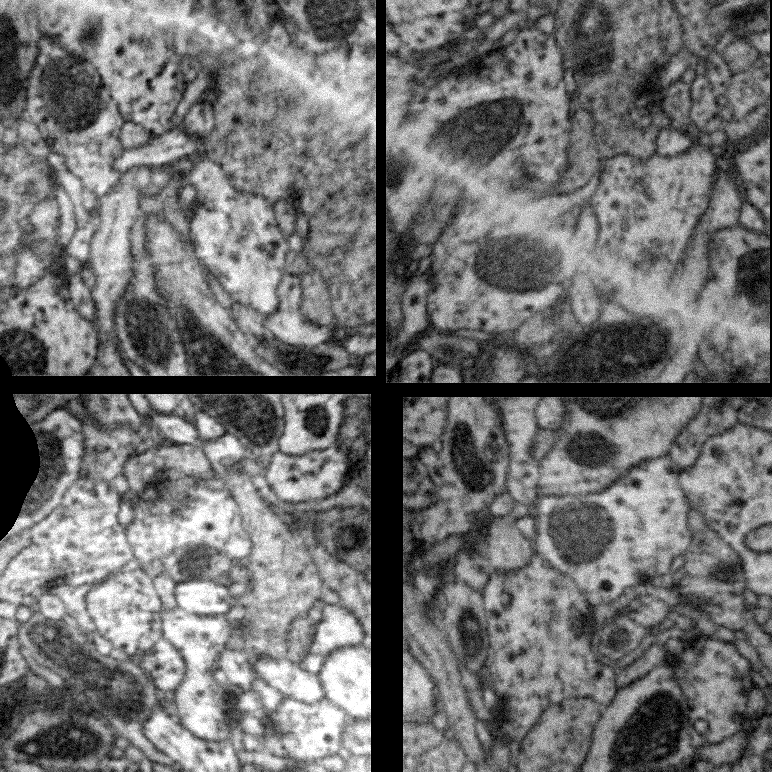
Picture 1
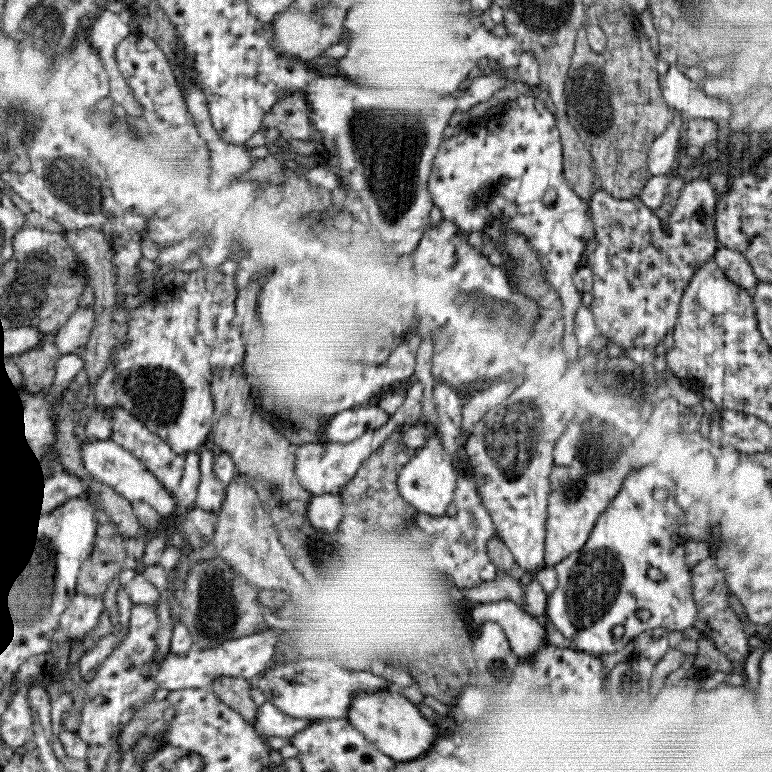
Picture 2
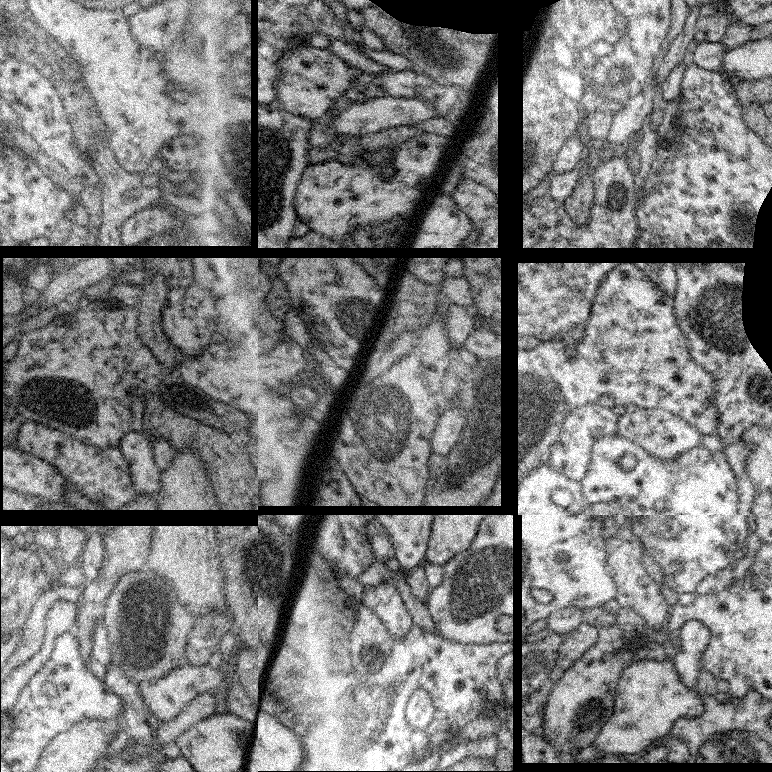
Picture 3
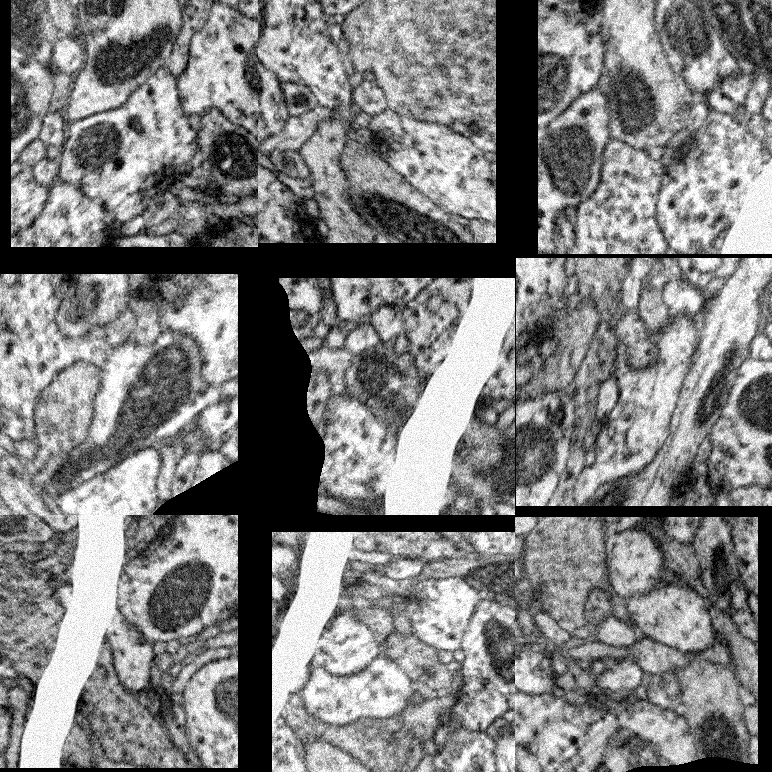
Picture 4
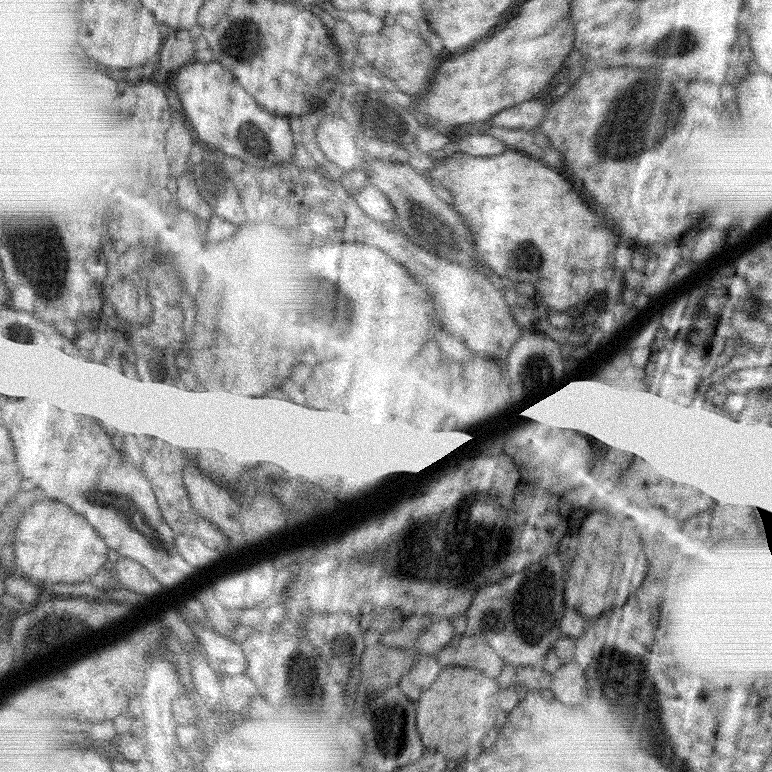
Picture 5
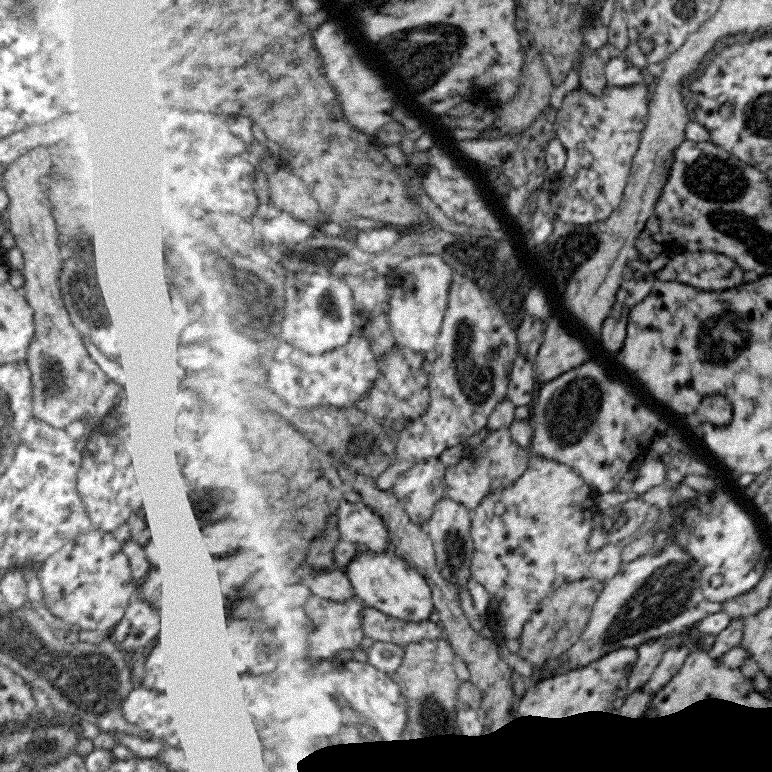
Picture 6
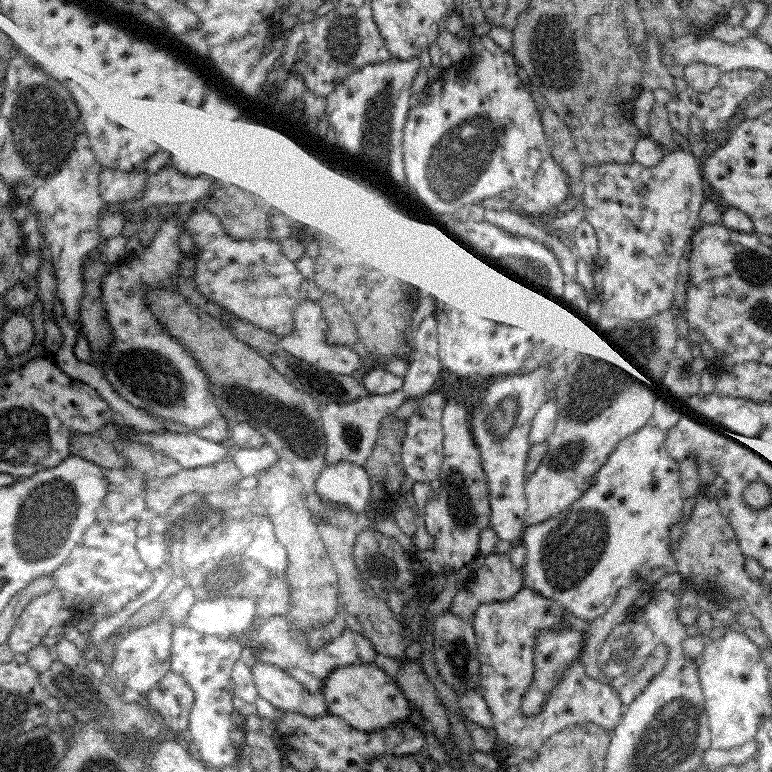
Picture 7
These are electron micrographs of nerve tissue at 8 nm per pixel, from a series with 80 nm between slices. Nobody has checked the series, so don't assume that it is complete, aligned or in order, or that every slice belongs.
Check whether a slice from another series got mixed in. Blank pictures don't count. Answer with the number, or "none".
5

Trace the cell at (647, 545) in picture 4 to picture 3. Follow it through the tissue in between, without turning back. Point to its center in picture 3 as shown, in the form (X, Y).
(213, 748)

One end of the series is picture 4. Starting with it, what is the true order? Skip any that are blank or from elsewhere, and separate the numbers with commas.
4, 6, 1, 7, 2, 3

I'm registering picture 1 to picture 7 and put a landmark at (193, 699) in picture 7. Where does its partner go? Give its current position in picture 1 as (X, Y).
(180, 670)

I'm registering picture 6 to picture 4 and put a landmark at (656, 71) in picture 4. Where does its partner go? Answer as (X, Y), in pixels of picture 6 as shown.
(69, 343)

